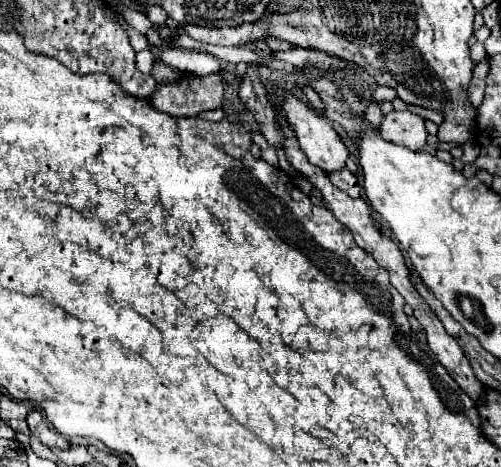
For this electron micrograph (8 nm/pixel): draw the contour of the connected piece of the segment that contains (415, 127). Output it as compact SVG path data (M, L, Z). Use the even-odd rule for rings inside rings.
M389 112L381 124L381 136L389 142L403 144L411 150L421 150L425 146L427 130L421 116L411 112Z

